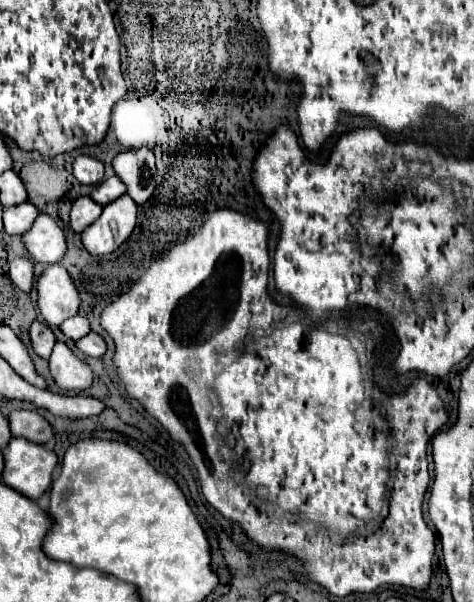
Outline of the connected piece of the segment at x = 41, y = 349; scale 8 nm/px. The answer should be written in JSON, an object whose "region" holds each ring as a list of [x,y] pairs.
{"region":[[[35,320],[31,324],[31,330],[29,330],[29,336],[31,336],[31,344],[33,344],[33,350],[41,356],[41,358],[49,358],[51,350],[53,350],[53,344],[55,344],[55,334],[51,332],[51,328],[39,320]]]}

